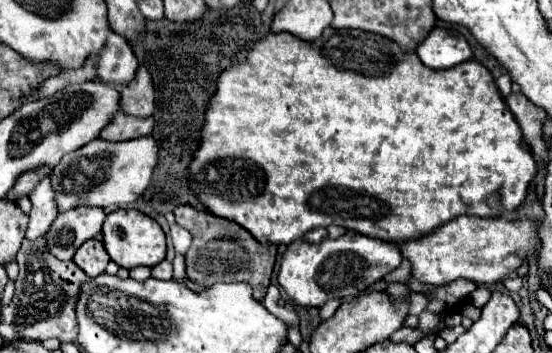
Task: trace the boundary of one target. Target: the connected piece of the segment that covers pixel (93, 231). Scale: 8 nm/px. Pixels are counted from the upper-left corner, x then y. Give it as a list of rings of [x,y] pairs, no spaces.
[[[77,206],[63,212],[47,232],[49,250],[61,260],[71,260],[85,240],[95,238],[101,232],[105,216],[105,210],[97,206]]]

